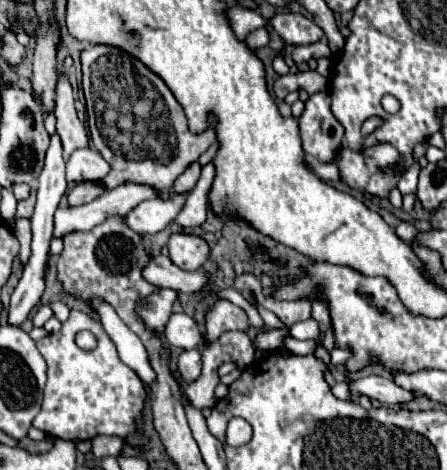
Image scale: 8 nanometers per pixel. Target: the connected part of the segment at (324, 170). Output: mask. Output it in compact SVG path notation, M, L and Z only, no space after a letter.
M312 162L310 168L326 182L332 182L332 184L340 184L340 170L336 164L318 164L318 162Z

